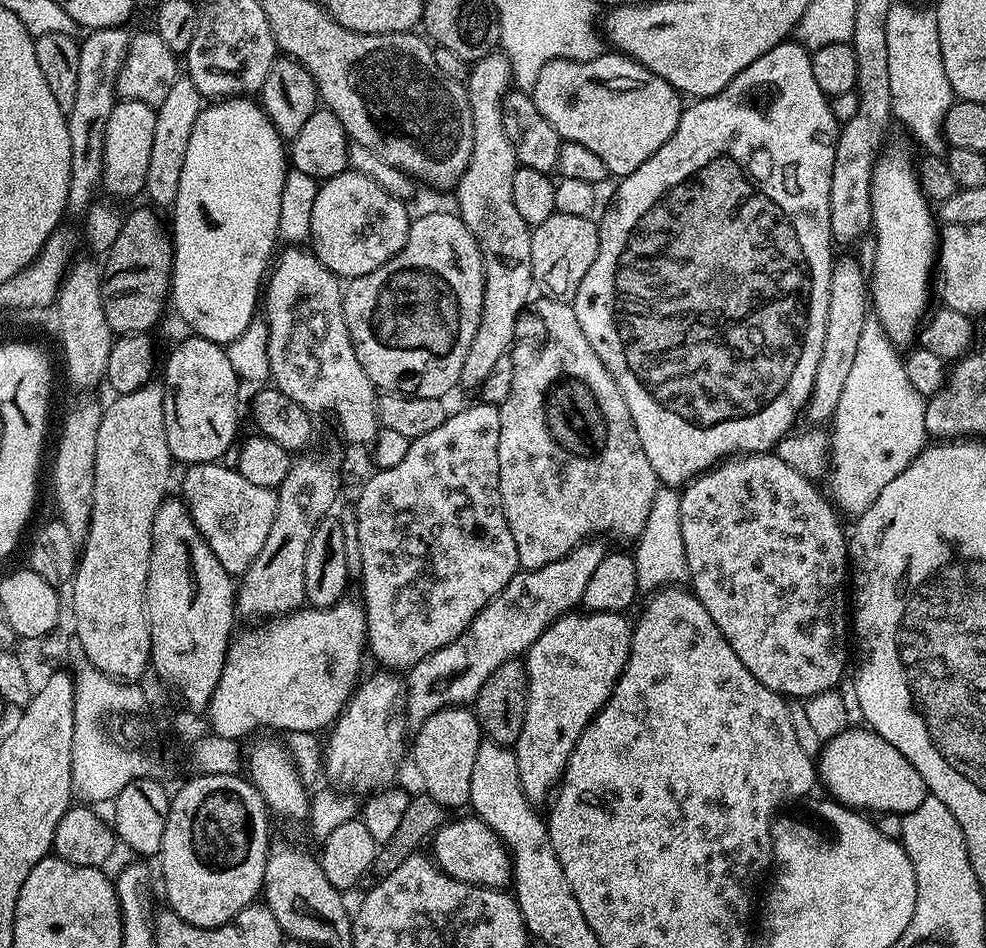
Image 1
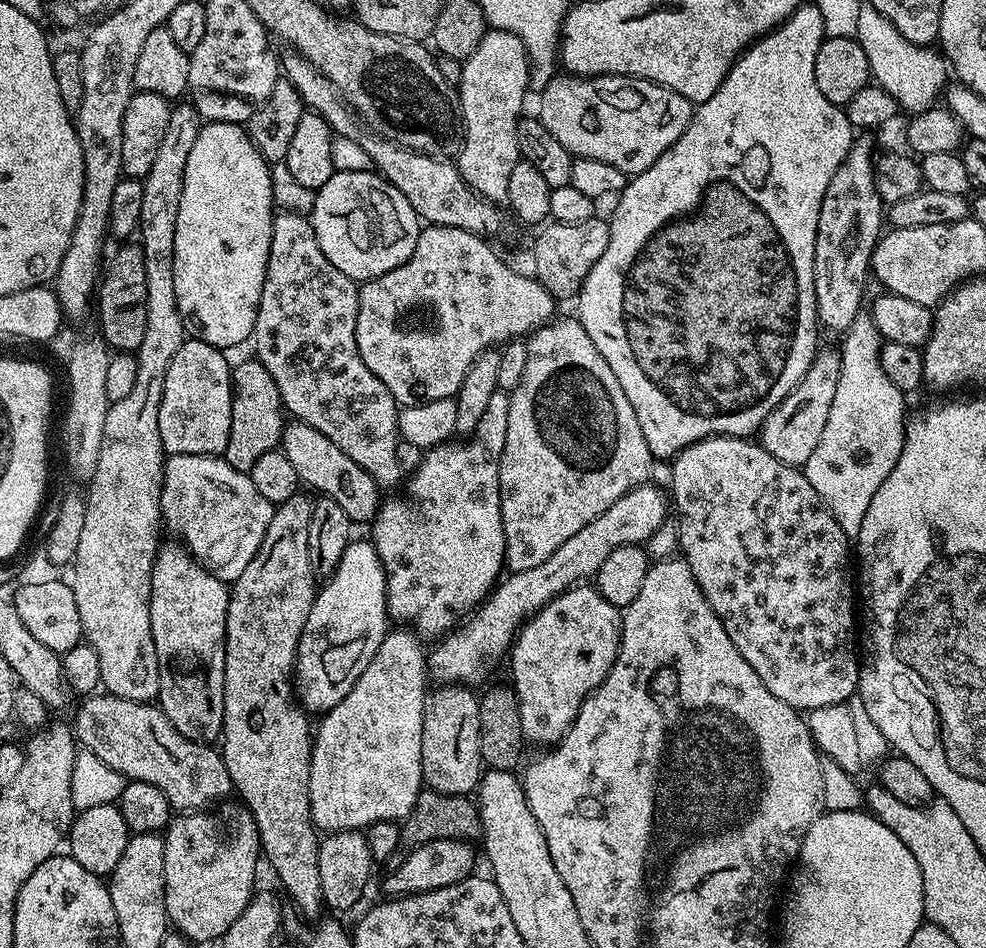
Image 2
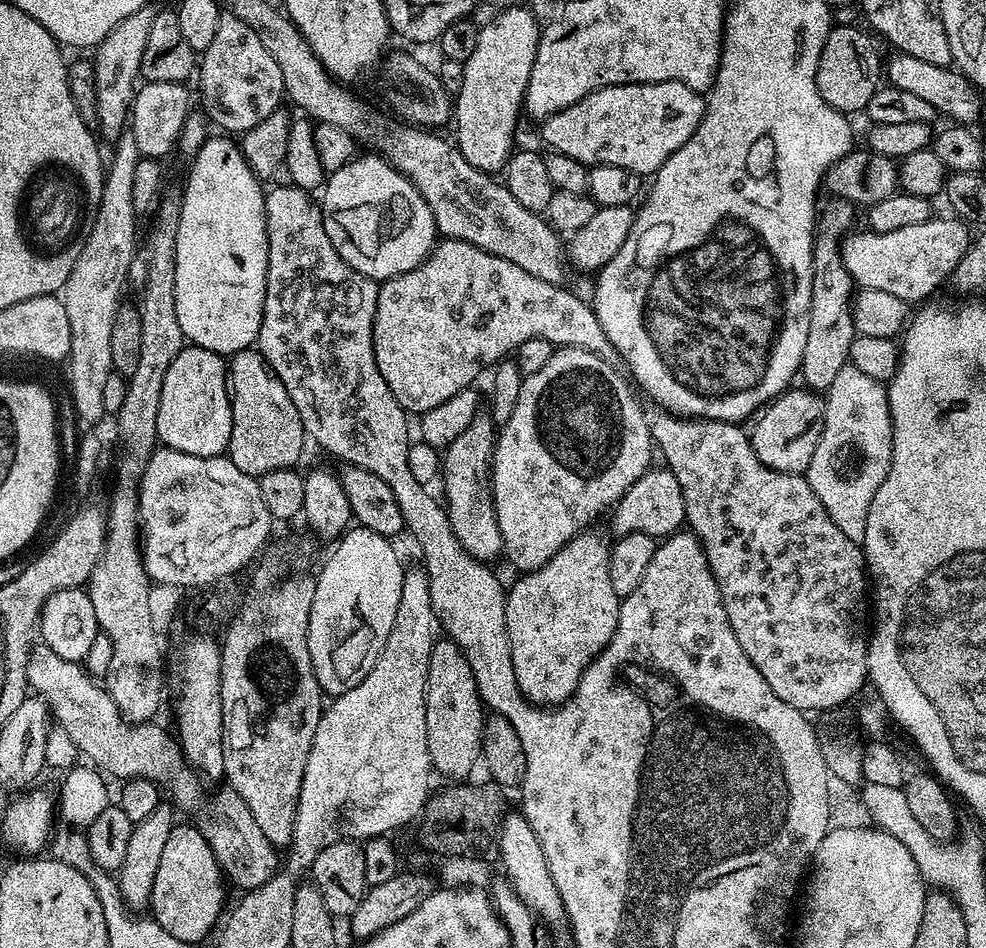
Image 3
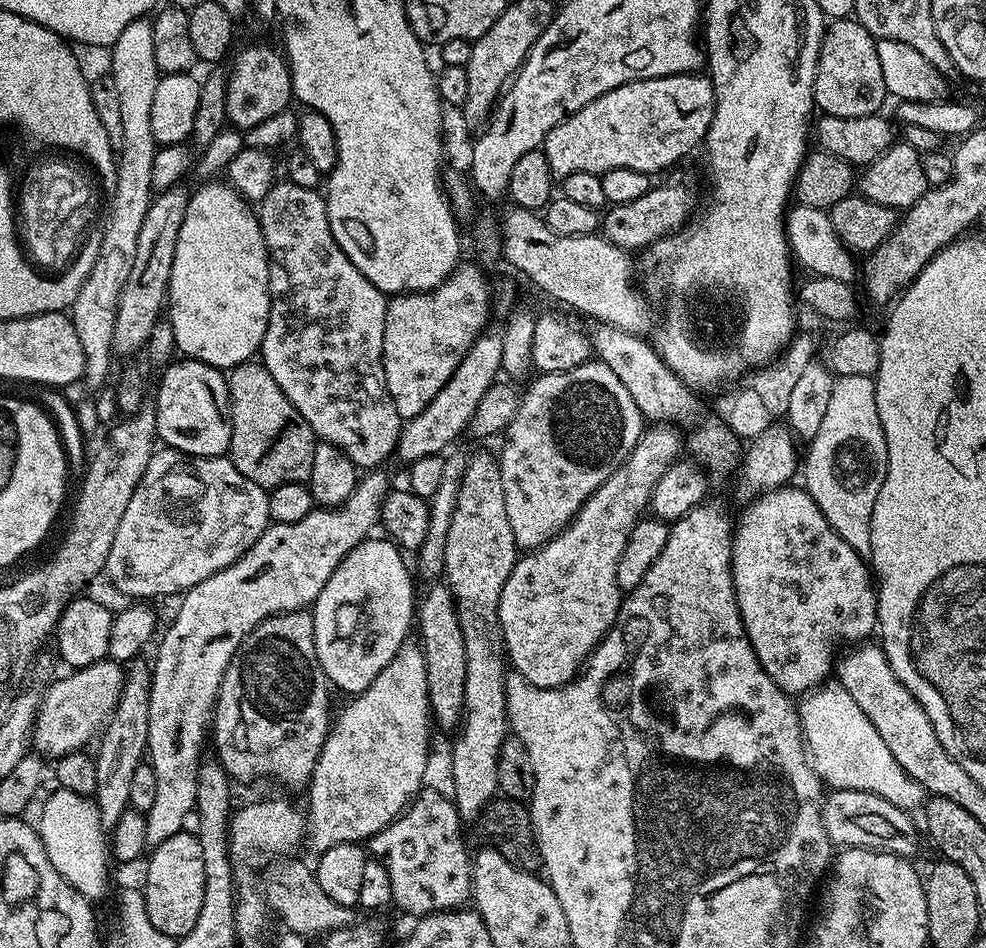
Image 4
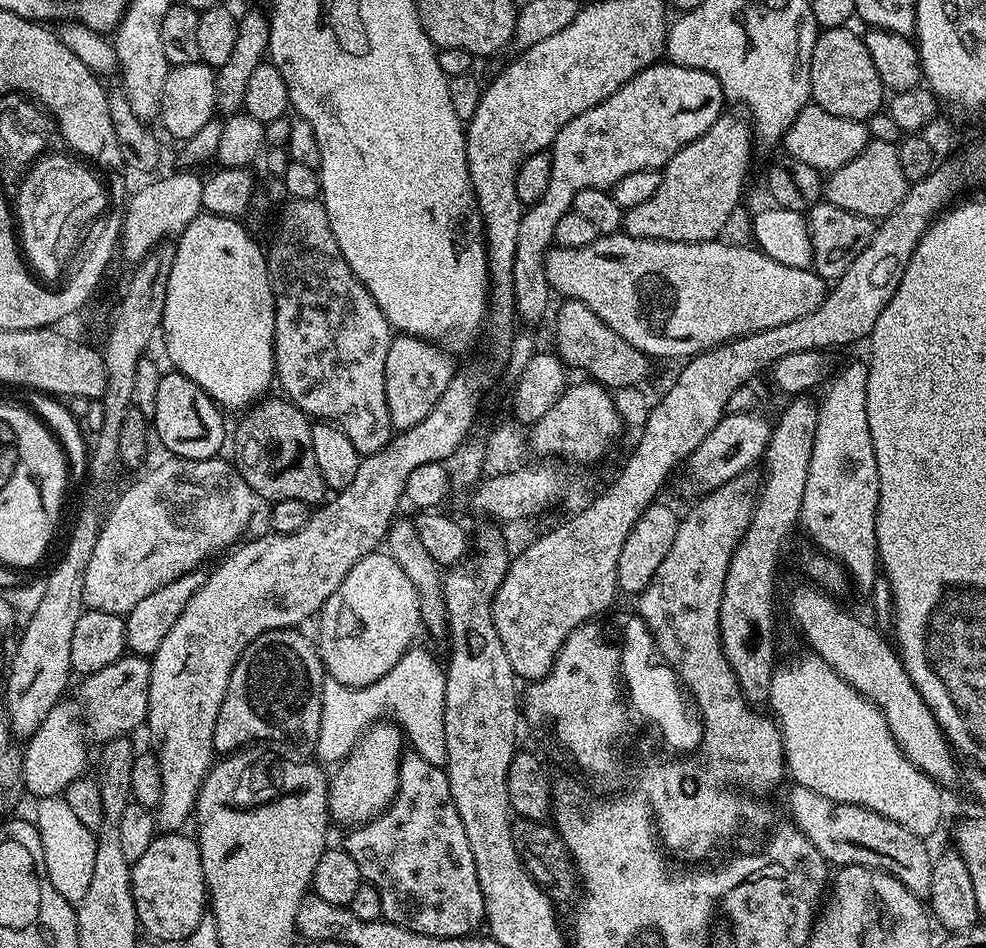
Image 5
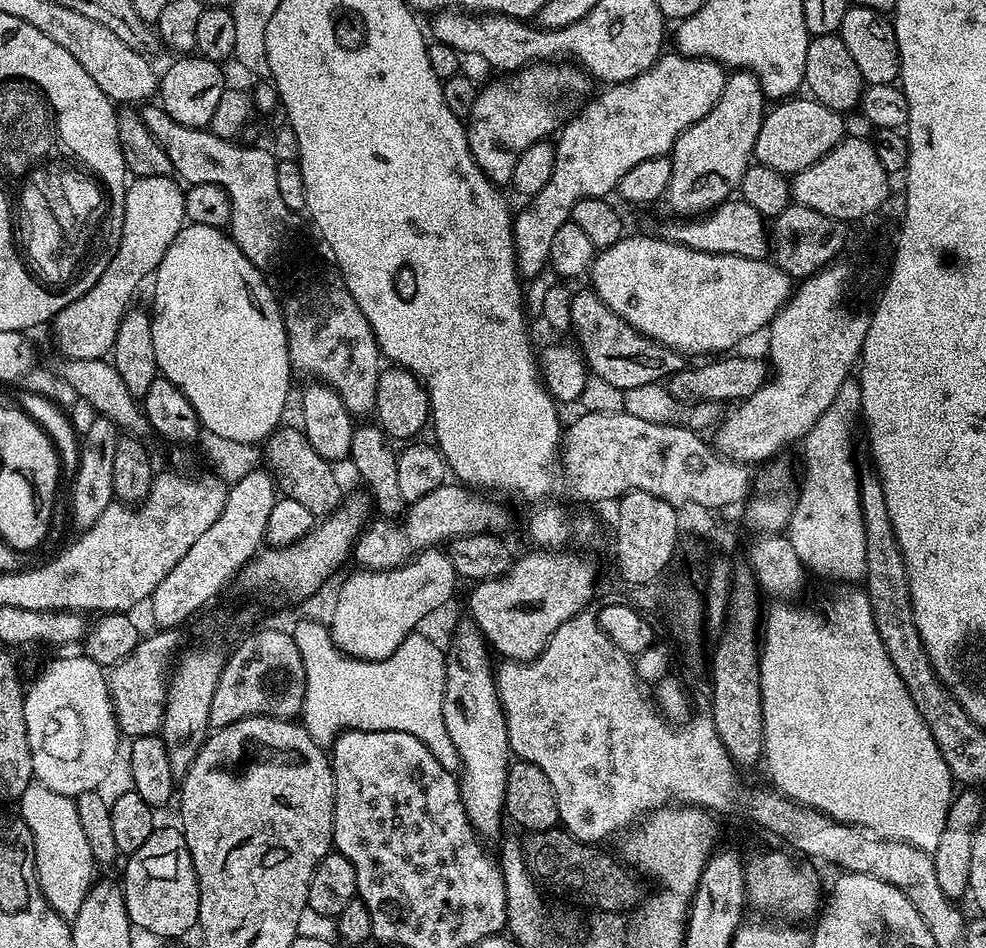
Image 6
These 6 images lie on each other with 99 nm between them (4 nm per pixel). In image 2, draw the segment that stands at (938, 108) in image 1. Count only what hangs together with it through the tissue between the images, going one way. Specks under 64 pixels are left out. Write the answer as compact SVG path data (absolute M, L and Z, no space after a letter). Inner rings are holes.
M871 2L861 3L858 30L854 38L862 46L862 50L866 50L866 58L872 71L871 79L885 88L905 113L924 112L939 101L936 100L939 96L941 99L950 80L948 61L935 47L915 44L904 38L899 33L898 26L894 26L890 18L878 14Z

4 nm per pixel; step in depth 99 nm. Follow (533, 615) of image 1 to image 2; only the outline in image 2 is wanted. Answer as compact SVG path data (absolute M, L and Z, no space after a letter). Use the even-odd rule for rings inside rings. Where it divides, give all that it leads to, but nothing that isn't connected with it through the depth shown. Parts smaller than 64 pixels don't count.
M651 482L630 489L614 506L602 510L598 518L586 522L574 538L562 542L546 562L530 570L513 572L499 581L498 587L488 599L475 609L471 618L465 619L455 630L439 641L436 649L427 653L427 671L431 679L441 685L459 684L476 686L476 683L495 666L496 660L509 655L517 632L524 627L524 621L546 607L556 596L577 582L595 577L596 572L610 558L614 550L623 544L643 545L662 527L670 516L670 500L659 487ZM664 494L664 496L663 496ZM476 616L476 617L475 617ZM473 619L473 620L472 620Z

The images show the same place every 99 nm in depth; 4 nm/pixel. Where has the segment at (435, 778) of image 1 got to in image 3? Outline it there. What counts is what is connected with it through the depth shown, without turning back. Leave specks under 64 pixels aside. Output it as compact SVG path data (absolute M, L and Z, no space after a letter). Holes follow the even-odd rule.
M440 638L430 650L428 681L425 686L426 746L431 767L452 782L460 782L472 772L482 756L482 733L486 709L480 702L478 686L470 662L453 640Z

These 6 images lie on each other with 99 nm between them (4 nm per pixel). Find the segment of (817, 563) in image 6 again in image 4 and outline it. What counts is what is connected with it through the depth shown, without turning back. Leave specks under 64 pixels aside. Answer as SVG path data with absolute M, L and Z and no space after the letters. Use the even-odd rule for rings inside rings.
M842 376L830 394L830 407L826 409L826 418L818 426L818 434L807 445L808 457L802 460L803 487L818 502L818 510L826 514L826 522L859 556L870 557L870 518L874 514L874 502L878 502L878 490L886 478L888 447L886 434L882 434L882 422L878 418L876 405L876 382L871 376Z

